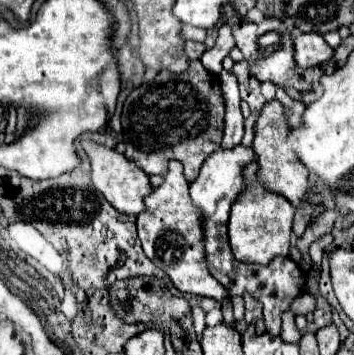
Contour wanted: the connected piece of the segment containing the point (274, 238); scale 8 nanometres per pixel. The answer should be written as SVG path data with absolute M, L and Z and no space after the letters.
M255 162L243 168L243 182L245 188L231 206L231 216L229 216L229 242L233 256L239 262L255 262L255 264L267 264L275 256L287 256L295 208L281 194L271 194L269 190L263 190L255 182Z

